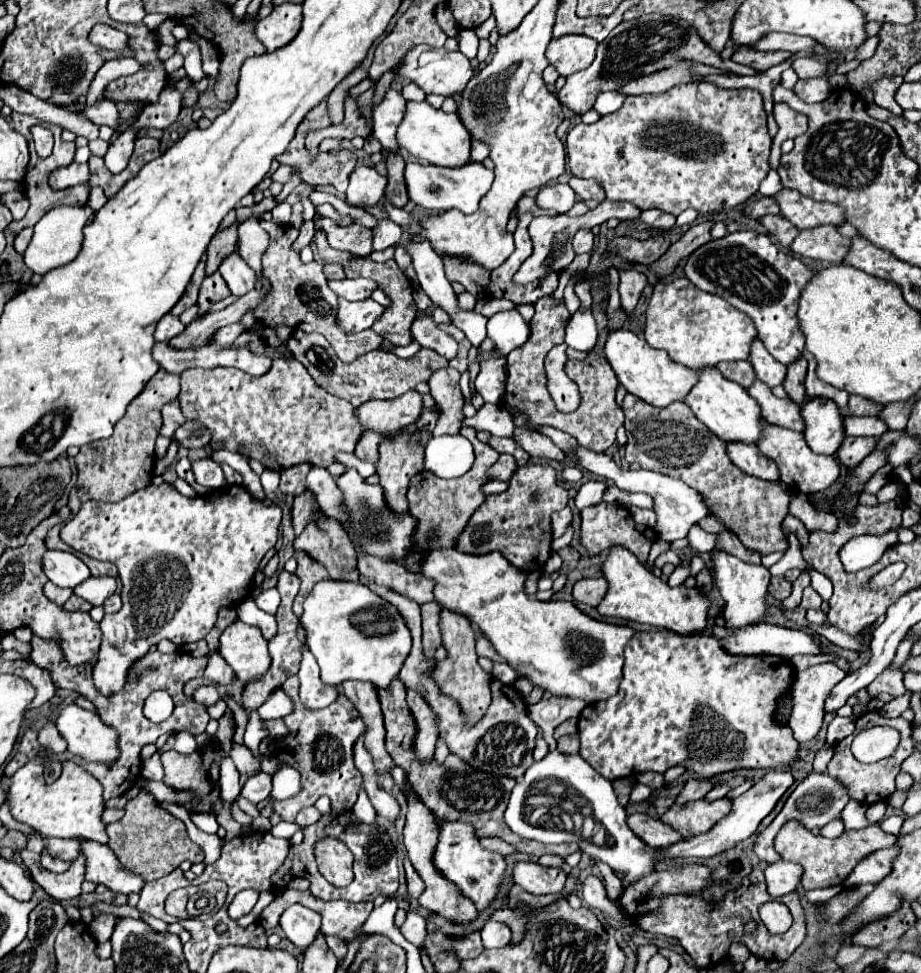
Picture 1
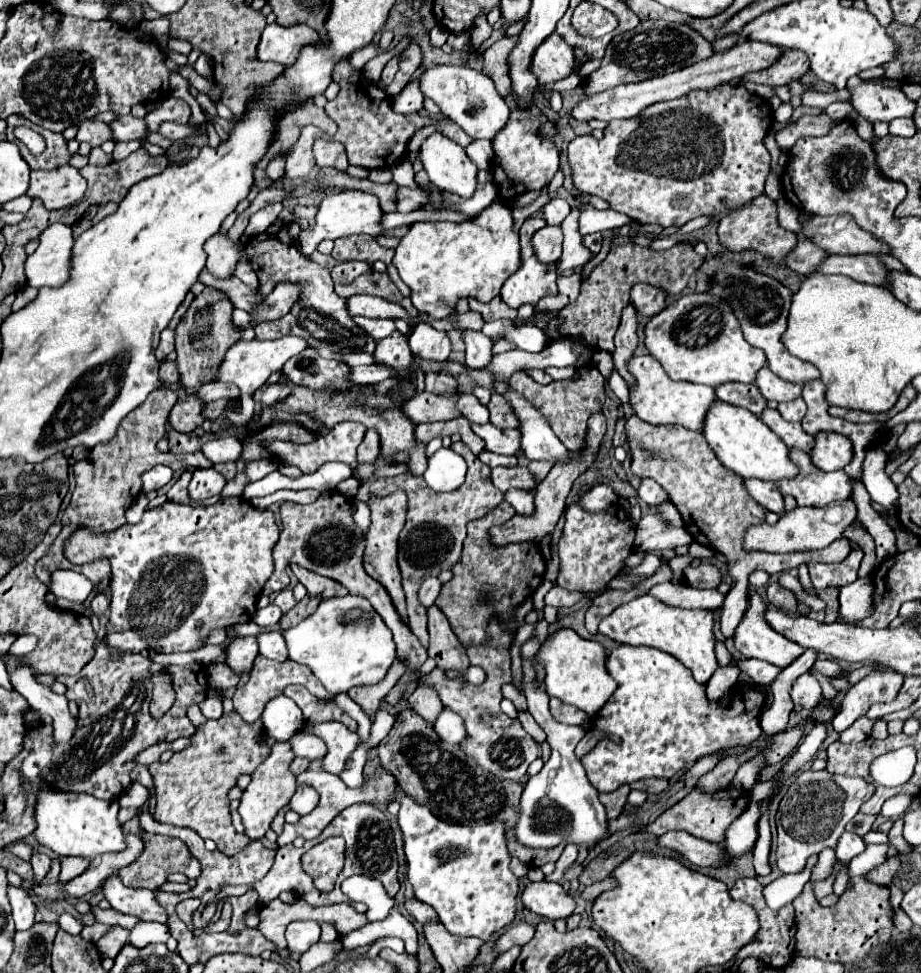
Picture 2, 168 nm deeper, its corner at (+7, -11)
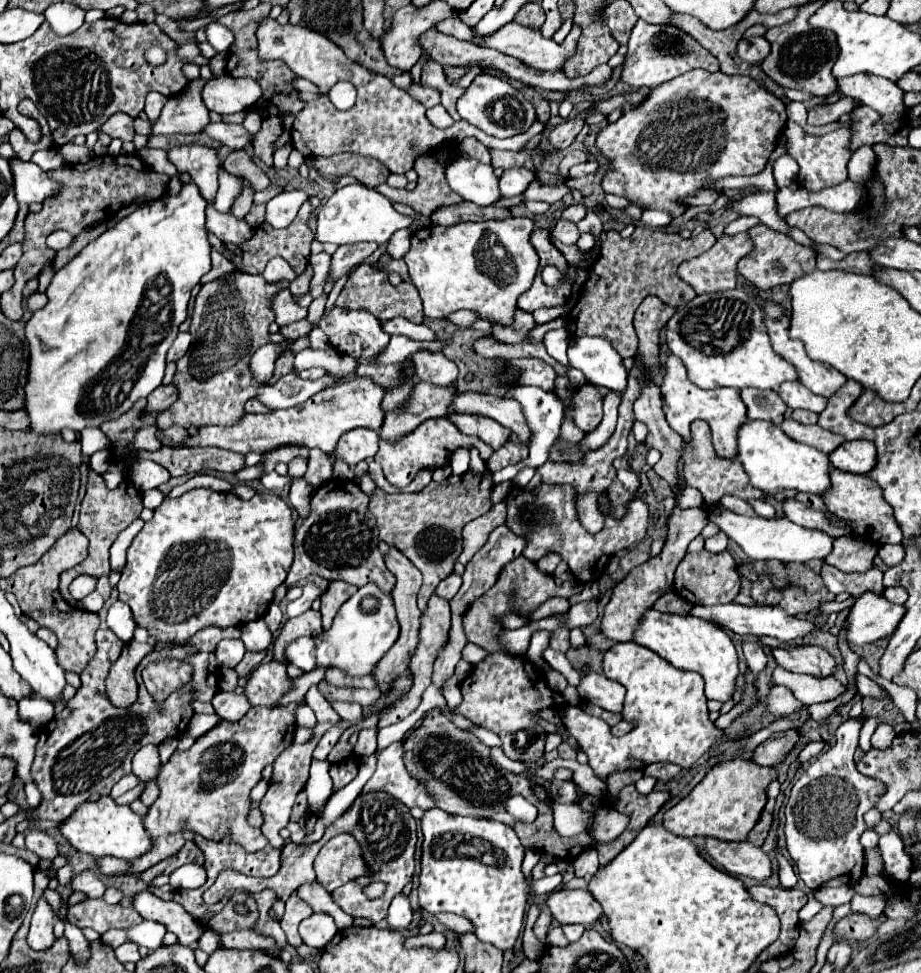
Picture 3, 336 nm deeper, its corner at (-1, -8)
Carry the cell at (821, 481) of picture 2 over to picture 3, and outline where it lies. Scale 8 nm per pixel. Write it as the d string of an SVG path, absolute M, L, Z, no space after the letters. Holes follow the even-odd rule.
M831 468L829 474L831 474L831 488L827 492L823 492L821 498L823 498L825 506L837 518L847 520L855 534L865 536L875 544L901 544L903 532L893 518L891 506L887 502L883 502L881 490L879 490L879 486L875 486L875 482L871 482L871 478L867 478L863 474L841 472L837 468Z

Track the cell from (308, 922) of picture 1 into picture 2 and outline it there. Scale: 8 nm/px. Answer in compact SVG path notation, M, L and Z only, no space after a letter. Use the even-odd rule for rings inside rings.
M295 921L287 927L287 947L295 953L305 953L313 943L319 941L319 935L321 935L321 929L319 929L319 923L311 923L311 921Z

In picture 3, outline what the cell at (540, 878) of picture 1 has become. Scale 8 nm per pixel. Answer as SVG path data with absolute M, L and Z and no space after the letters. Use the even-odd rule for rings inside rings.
M557 888L547 896L545 906L559 924L591 924L601 918L599 902L587 890Z

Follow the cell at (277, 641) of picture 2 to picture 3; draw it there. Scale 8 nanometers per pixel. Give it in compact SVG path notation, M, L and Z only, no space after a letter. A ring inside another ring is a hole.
M295 638L287 648L285 648L285 658L287 662L299 666L301 670L309 672L315 668L315 648L313 648L313 638Z

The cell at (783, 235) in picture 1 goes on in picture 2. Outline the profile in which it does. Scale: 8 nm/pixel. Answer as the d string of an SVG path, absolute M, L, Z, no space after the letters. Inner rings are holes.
M799 239L797 247L785 257L785 263L795 273L811 275L827 257L829 257L827 251L819 249L817 245L811 245L811 241L807 239Z

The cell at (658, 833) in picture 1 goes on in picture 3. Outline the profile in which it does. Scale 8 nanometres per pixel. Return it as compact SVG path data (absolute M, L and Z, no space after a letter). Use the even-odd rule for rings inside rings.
M707 836L703 840L707 854L729 874L749 876L755 880L769 878L771 860L761 848L749 842L723 842Z

